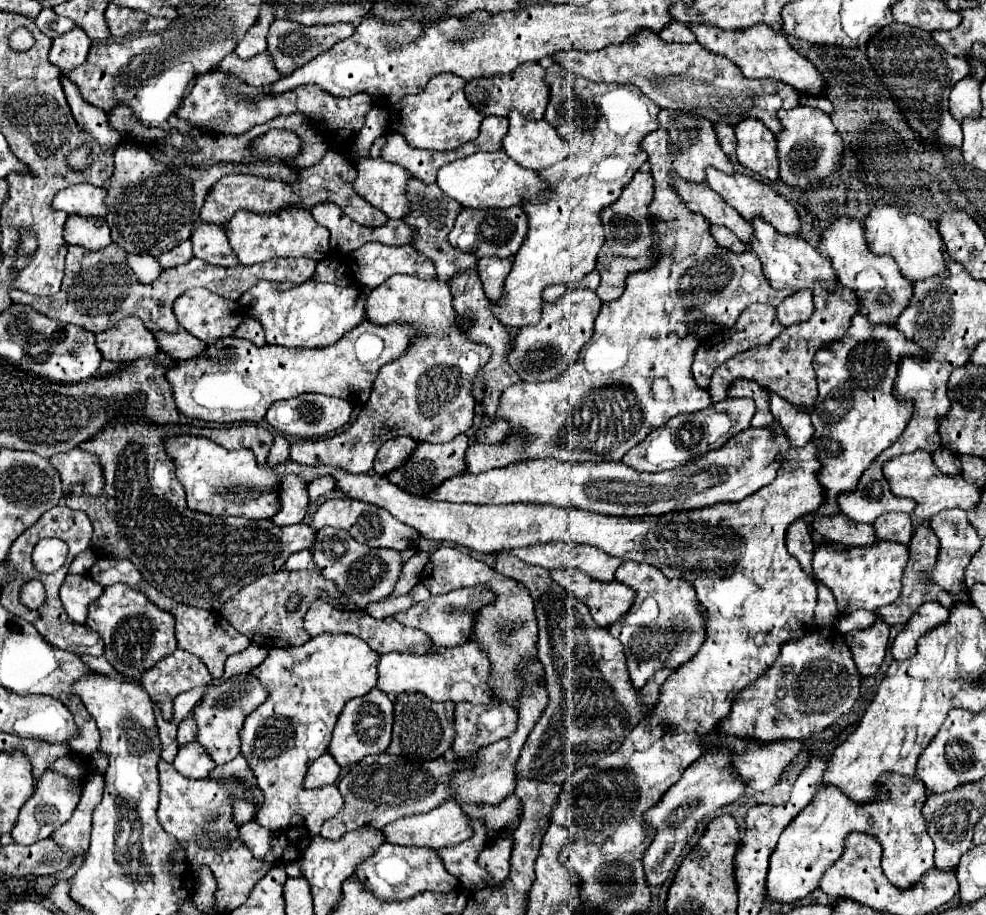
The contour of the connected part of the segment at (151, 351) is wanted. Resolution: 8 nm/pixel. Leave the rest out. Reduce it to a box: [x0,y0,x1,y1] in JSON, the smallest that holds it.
[97,318,159,362]

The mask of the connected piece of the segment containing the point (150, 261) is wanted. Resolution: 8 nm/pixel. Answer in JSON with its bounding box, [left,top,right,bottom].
[125,254,161,284]

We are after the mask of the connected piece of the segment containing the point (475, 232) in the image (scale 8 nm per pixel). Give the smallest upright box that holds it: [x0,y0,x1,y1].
[449,206,529,258]

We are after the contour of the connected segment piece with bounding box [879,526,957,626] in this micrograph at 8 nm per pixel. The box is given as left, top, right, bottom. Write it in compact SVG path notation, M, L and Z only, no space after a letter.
M927 526L917 528L913 538L911 538L911 542L909 542L909 562L907 562L905 572L903 572L903 590L899 594L899 600L895 600L895 604L879 608L879 616L889 626L903 626L903 624L907 624L907 620L919 610L919 606L923 602L935 600L935 602L941 602L945 608L953 608L957 604L953 594L947 592L945 588L939 588L939 584L935 584L933 578L931 578L931 572L933 572L933 568L937 564L937 556L939 556L939 538Z

